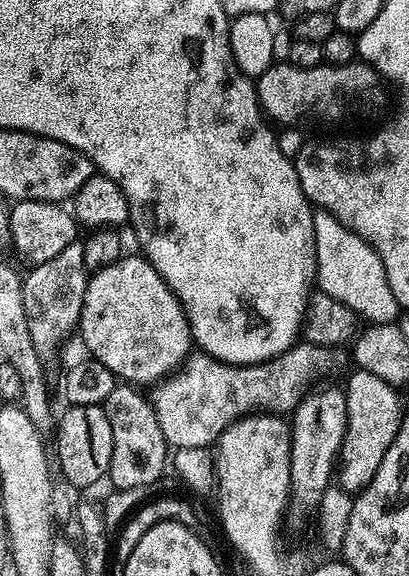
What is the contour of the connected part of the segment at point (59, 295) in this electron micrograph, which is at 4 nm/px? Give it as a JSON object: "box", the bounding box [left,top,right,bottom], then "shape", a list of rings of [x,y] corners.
{"box":[22,242,89,371],"shape":[[[82,242],[70,243],[57,256],[49,261],[36,264],[30,268],[29,275],[25,275],[22,287],[22,304],[25,307],[25,317],[29,326],[29,335],[33,340],[33,347],[40,357],[45,369],[51,371],[56,365],[57,351],[61,343],[78,328],[81,313],[81,305],[84,304],[85,289],[89,272],[84,261],[84,249]]]}

